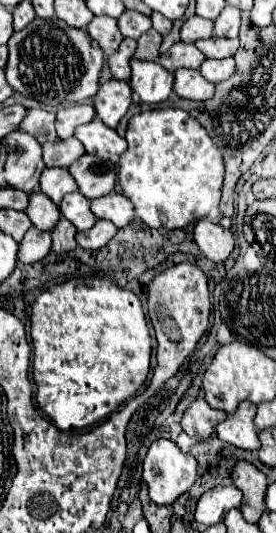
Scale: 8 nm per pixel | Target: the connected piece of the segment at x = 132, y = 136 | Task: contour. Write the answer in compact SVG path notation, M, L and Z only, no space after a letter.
M159 108L135 114L127 126L125 140L129 148L119 160L119 184L123 194L133 202L137 216L149 228L187 228L191 222L197 222L199 218L209 216L213 210L219 210L225 176L223 152L191 114L187 114L181 108Z

